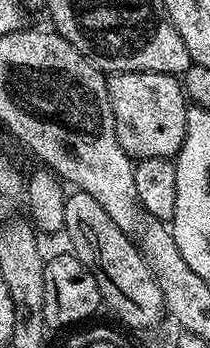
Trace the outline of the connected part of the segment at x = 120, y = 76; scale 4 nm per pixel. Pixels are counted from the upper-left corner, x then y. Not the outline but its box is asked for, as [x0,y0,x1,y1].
[107,71,190,161]

